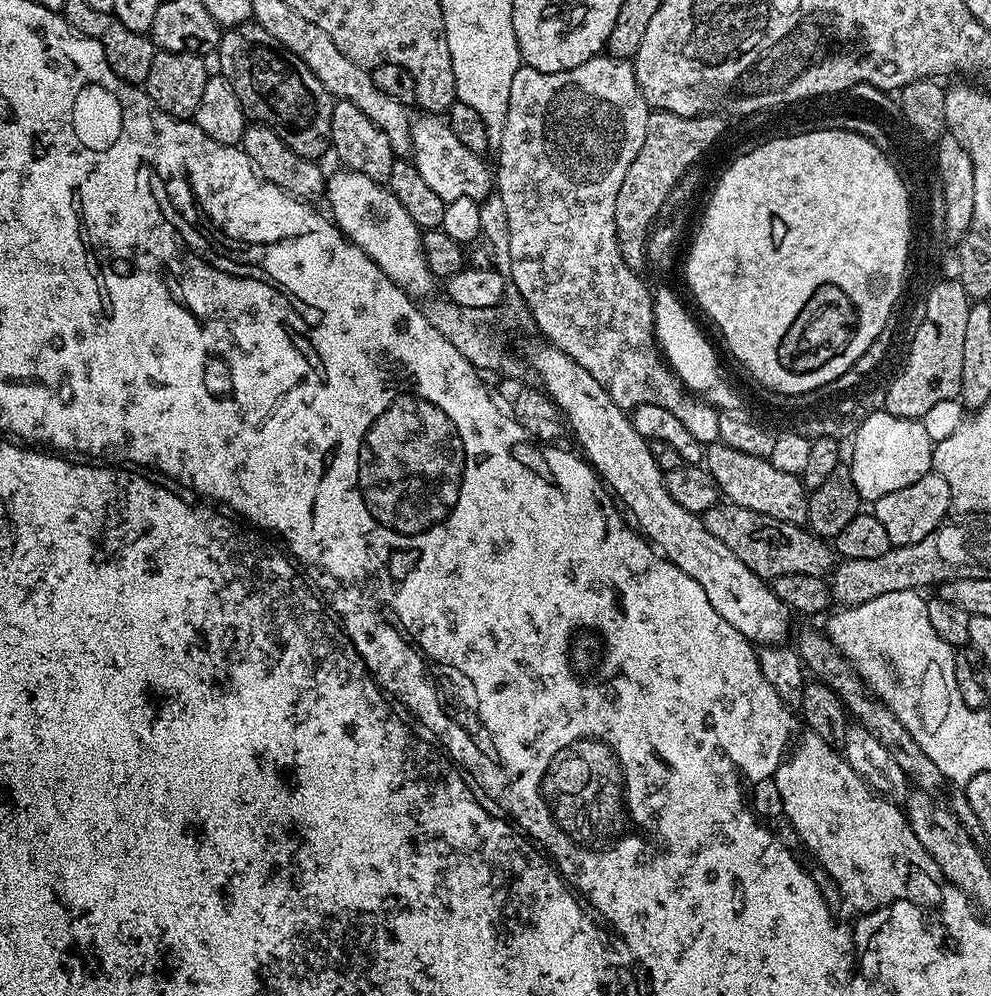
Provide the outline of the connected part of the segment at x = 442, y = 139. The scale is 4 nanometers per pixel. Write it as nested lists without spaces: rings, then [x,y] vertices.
[[[424,114],[421,117],[412,126],[414,152],[417,157],[420,155],[415,165],[422,178],[426,178],[427,184],[433,188],[434,194],[446,202],[460,198],[487,201],[488,191],[491,193],[494,188],[494,176],[490,168],[483,164],[484,160],[467,149],[439,115]]]

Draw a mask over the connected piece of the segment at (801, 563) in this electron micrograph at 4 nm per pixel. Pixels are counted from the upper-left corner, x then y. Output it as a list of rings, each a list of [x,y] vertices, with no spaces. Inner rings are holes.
[[[717,502],[703,513],[705,526],[726,546],[734,550],[754,574],[765,578],[778,575],[789,575],[794,572],[798,575],[812,575],[823,577],[824,570],[831,569],[834,564],[834,552],[828,548],[821,537],[813,534],[807,527],[790,522],[782,522],[778,518],[770,518],[766,514],[758,514],[749,508],[737,504]],[[833,560],[833,562],[832,562]]]

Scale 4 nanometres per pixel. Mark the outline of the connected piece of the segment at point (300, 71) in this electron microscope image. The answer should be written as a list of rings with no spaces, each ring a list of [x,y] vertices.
[[[255,22],[237,24],[221,35],[219,50],[223,75],[227,76],[238,94],[245,113],[253,121],[274,130],[290,150],[302,158],[319,161],[332,143],[332,105],[334,98],[324,89],[322,82],[274,34],[266,34]]]

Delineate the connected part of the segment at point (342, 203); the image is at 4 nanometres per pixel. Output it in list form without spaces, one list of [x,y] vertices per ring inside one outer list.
[[[339,171],[326,180],[327,211],[336,227],[395,283],[404,278],[404,272],[418,270],[418,262],[424,260],[420,250],[421,231],[410,214],[402,210],[402,202],[381,183],[365,180],[357,172]]]

